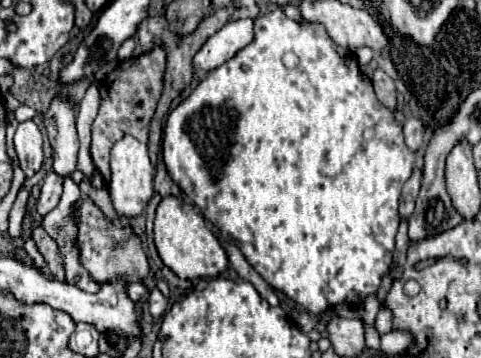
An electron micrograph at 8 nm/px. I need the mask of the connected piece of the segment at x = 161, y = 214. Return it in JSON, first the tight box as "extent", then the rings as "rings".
{"extent":[154,196,228,278],"rings":[[[164,196],[156,208],[154,220],[154,244],[162,262],[180,278],[214,278],[228,268],[228,256],[222,244],[208,228],[202,214],[196,208],[176,196]]]}

